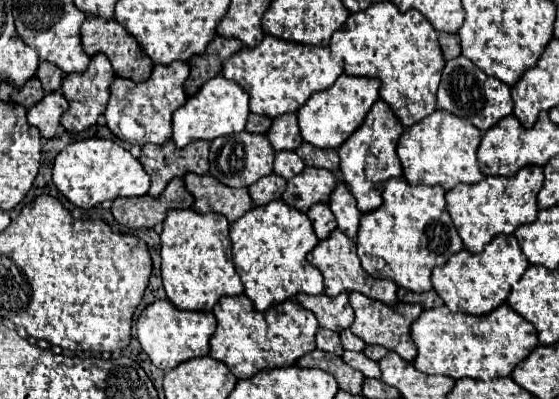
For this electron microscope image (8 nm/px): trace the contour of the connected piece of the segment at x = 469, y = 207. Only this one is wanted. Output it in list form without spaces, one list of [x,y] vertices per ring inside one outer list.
[[[525,166],[511,178],[487,176],[477,184],[457,184],[451,188],[447,198],[447,210],[453,218],[455,228],[469,252],[481,252],[491,238],[497,234],[513,234],[517,226],[529,224],[537,218],[537,194],[543,186],[543,168]]]

